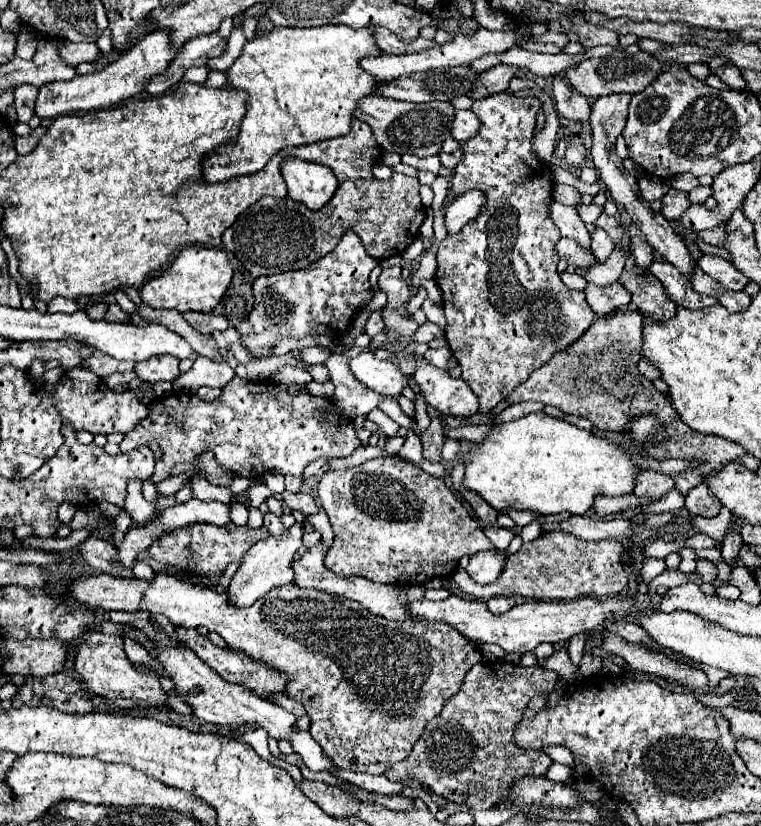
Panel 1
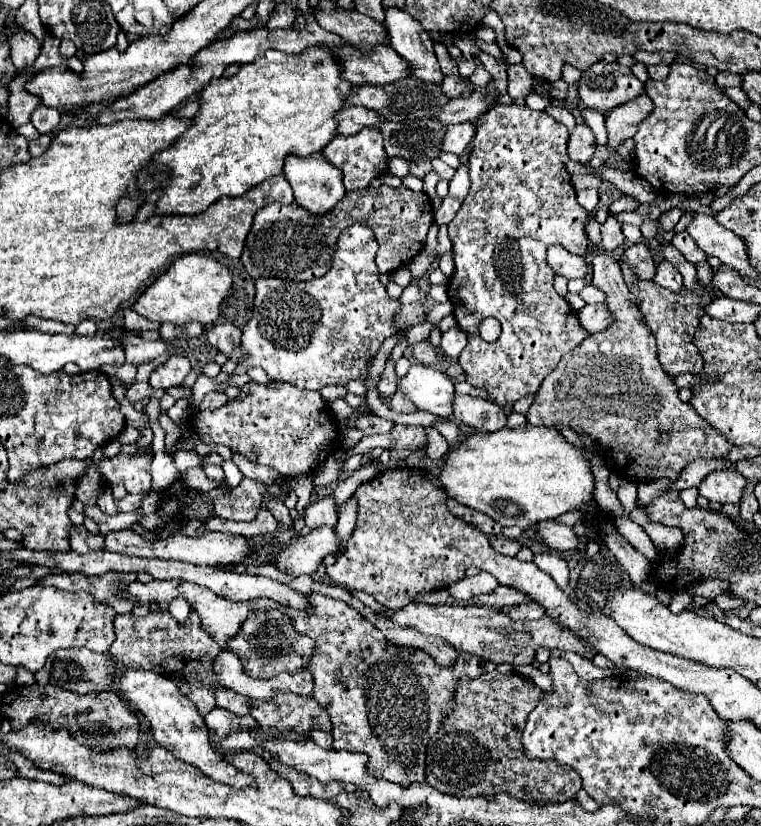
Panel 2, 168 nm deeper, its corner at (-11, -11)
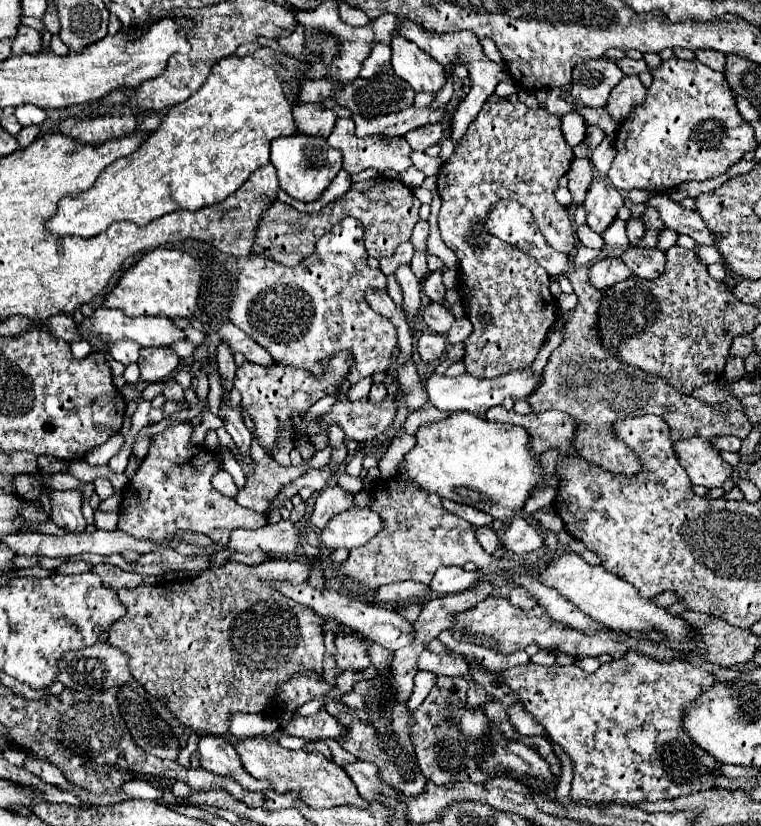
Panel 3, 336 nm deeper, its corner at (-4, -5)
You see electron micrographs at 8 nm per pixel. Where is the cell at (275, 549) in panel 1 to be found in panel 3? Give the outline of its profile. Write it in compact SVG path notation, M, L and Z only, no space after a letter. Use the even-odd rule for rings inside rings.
M353 506L351 510L331 518L327 528L321 532L321 544L327 548L357 548L367 544L373 536L383 530L381 516L371 508Z

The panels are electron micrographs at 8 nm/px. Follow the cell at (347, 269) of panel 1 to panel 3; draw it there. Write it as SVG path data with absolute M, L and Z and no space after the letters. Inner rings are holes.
M343 218L331 232L319 238L315 252L303 258L297 266L283 266L269 256L249 254L237 258L237 290L233 296L233 324L245 334L263 344L263 348L277 360L281 366L295 366L311 370L319 376L327 368L331 354L339 350L351 350L355 356L355 366L347 380L351 384L359 382L365 376L375 372L387 372L391 366L393 350L397 348L395 326L389 318L373 312L365 300L365 290L385 288L385 274L367 266L367 252L363 246L363 226L353 218Z

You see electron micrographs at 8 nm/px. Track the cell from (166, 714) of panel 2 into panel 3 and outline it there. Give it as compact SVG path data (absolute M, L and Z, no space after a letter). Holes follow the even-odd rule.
M207 736L199 740L199 760L201 760L201 768L217 774L217 776L227 776L237 780L245 790L267 790L271 788L271 784L267 780L257 780L251 778L251 774L247 774L239 762L239 754L235 750L235 746L223 738L223 736Z

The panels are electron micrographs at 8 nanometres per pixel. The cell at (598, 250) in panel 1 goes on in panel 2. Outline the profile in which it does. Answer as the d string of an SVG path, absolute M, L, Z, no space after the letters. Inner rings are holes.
M608 216L608 220L602 224L602 248L606 252L614 252L624 242L624 234L620 230L620 224Z

